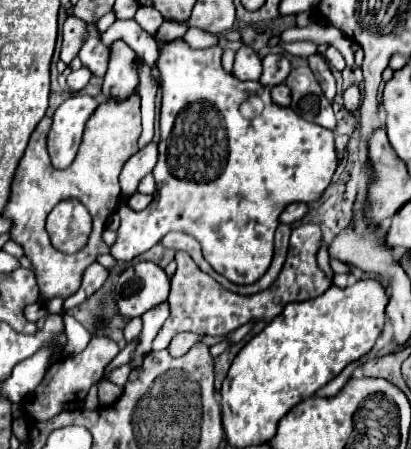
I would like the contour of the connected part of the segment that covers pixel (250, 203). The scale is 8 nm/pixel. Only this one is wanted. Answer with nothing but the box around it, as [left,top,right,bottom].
[110,40,338,284]

